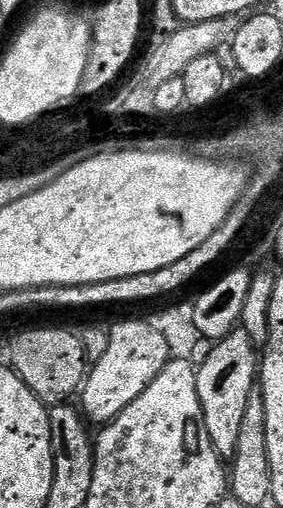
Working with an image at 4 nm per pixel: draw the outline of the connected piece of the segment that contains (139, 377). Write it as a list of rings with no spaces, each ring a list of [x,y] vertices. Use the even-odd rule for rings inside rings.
[[[132,319],[129,323],[120,323],[116,328],[108,331],[108,344],[102,357],[91,364],[82,384],[84,407],[82,411],[93,424],[107,425],[140,396],[142,389],[162,373],[168,364],[170,354],[164,331],[161,328],[151,327],[140,319]]]

